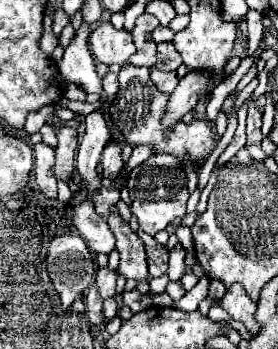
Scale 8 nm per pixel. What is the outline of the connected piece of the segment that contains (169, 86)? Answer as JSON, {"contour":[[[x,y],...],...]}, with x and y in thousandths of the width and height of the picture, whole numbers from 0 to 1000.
{"contour":[[[543,195],[543,229],[586,269],[615,275],[615,264],[637,252],[644,218],[637,218],[637,206],[579,206],[565,195]]]}

